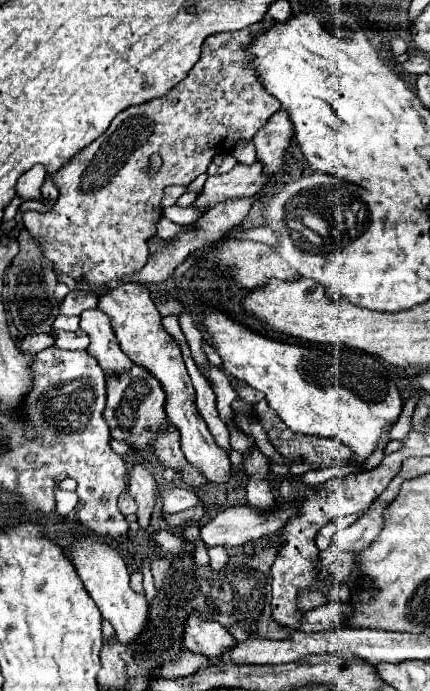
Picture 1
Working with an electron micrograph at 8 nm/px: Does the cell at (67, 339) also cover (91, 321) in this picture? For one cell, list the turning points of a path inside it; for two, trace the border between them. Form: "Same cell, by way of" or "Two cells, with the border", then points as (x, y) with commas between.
Two cells, with the border (80, 329), (82, 329), (84, 332), (87, 332), (90, 339), (90, 345), (88, 346), (87, 351)

